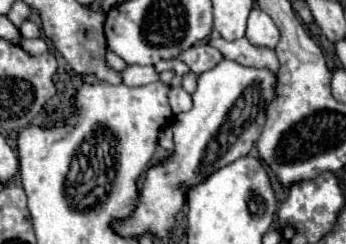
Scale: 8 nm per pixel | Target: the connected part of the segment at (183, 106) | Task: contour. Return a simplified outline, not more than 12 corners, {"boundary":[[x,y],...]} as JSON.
{"boundary":[[171,88],[169,104],[173,114],[187,112],[193,106],[183,88]]}

